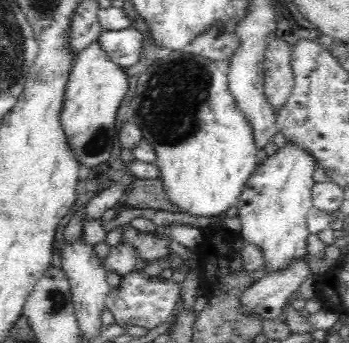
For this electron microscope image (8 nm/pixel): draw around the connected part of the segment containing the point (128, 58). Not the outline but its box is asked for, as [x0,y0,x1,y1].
[94,27,141,68]

